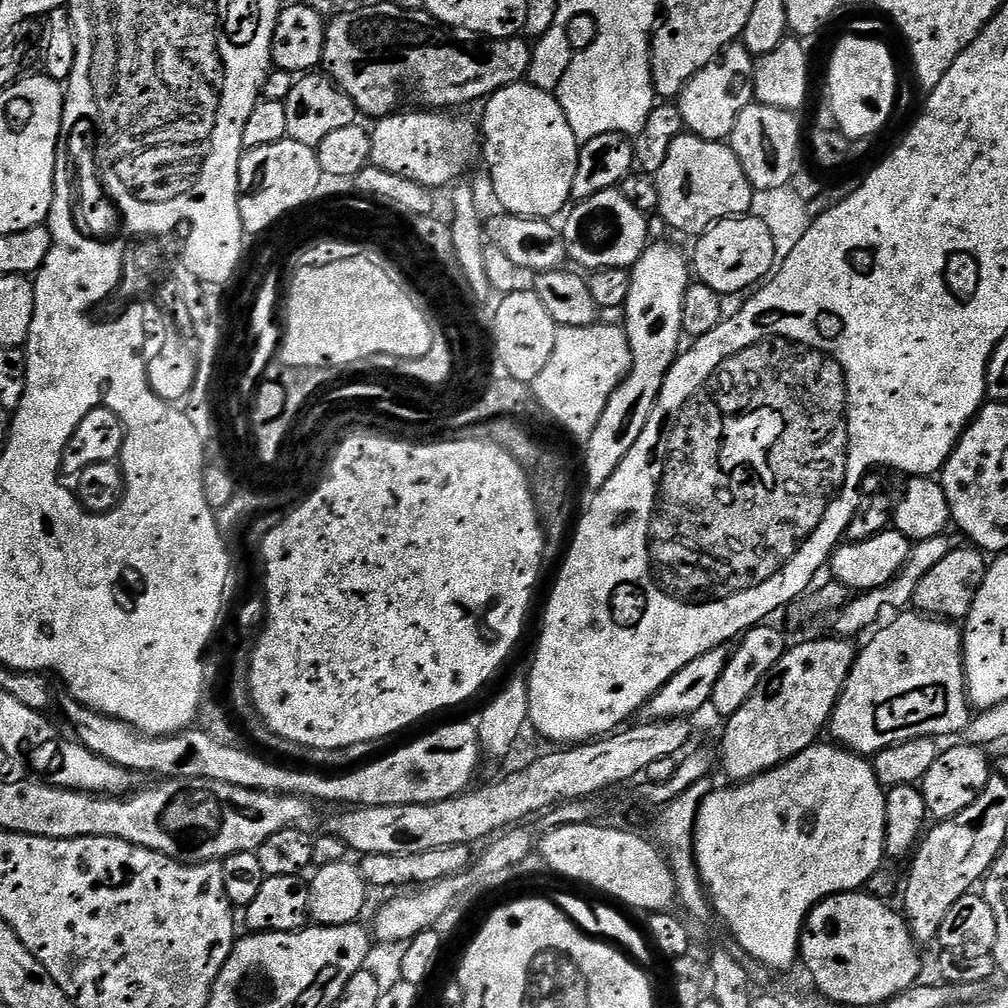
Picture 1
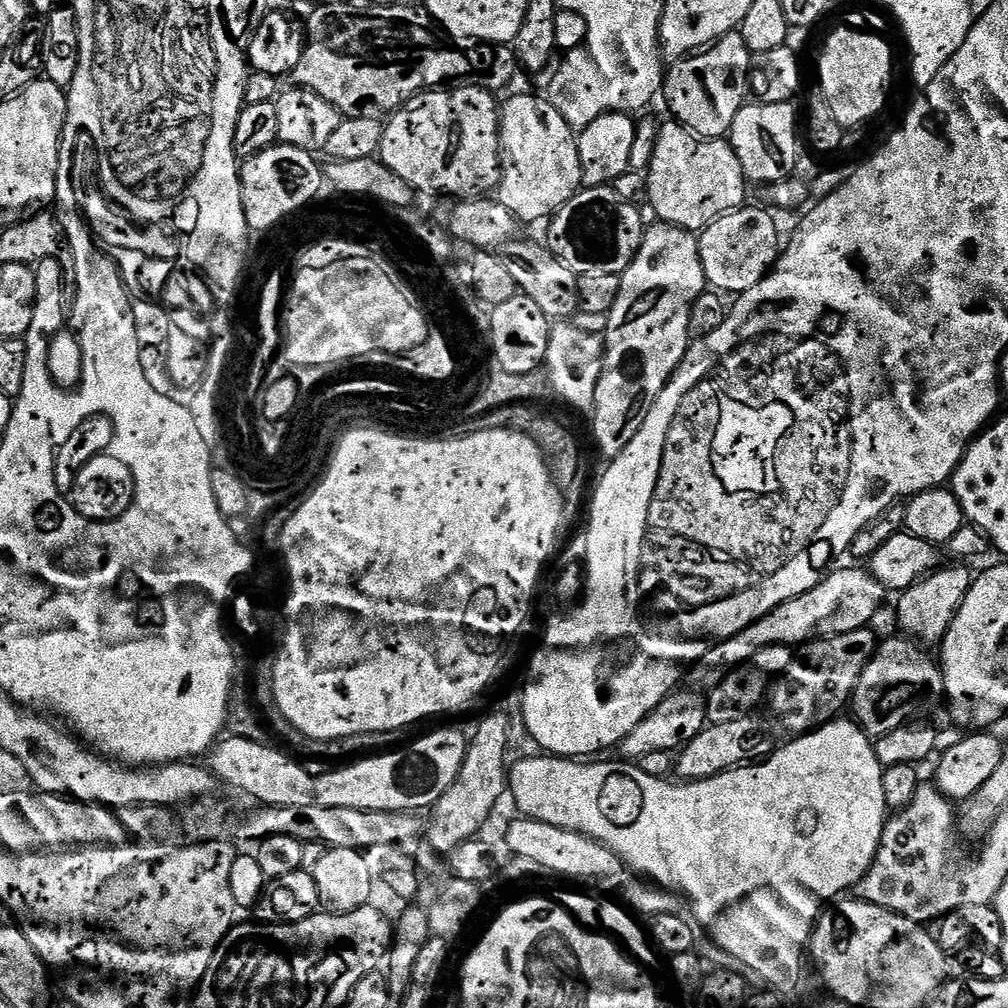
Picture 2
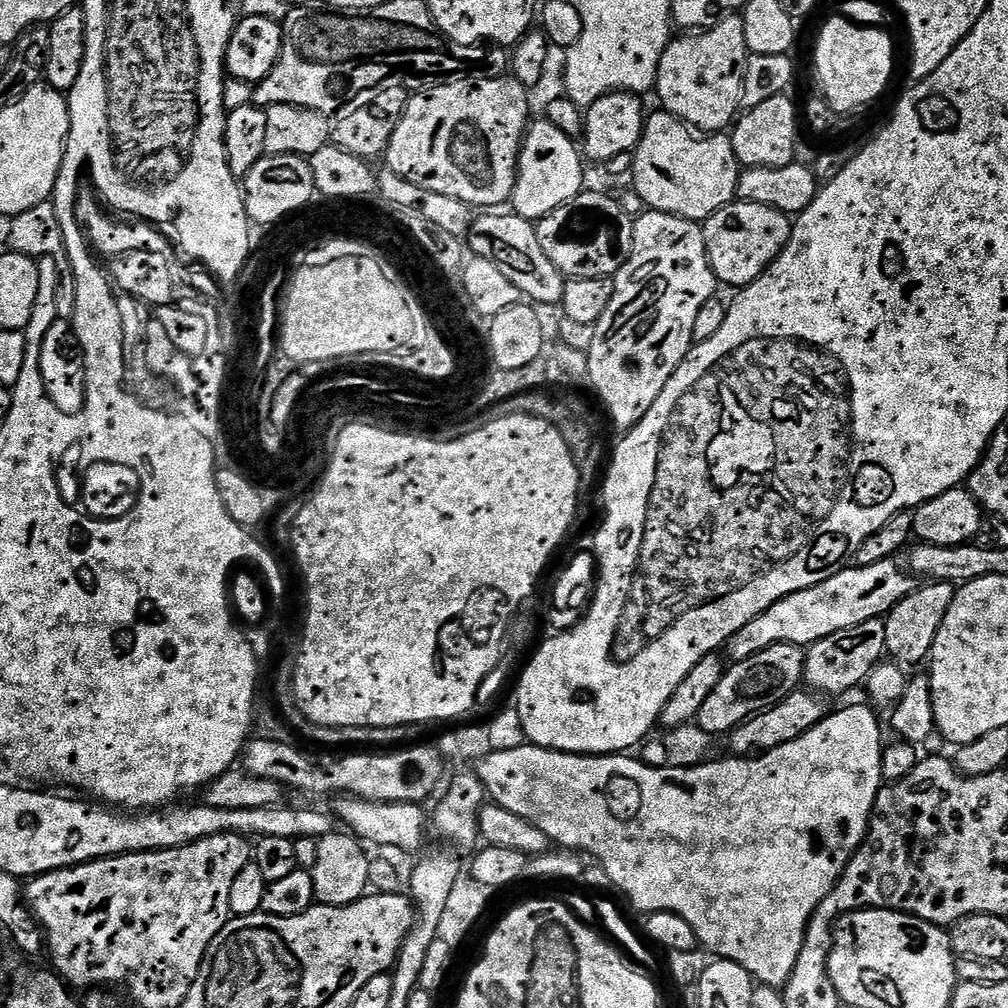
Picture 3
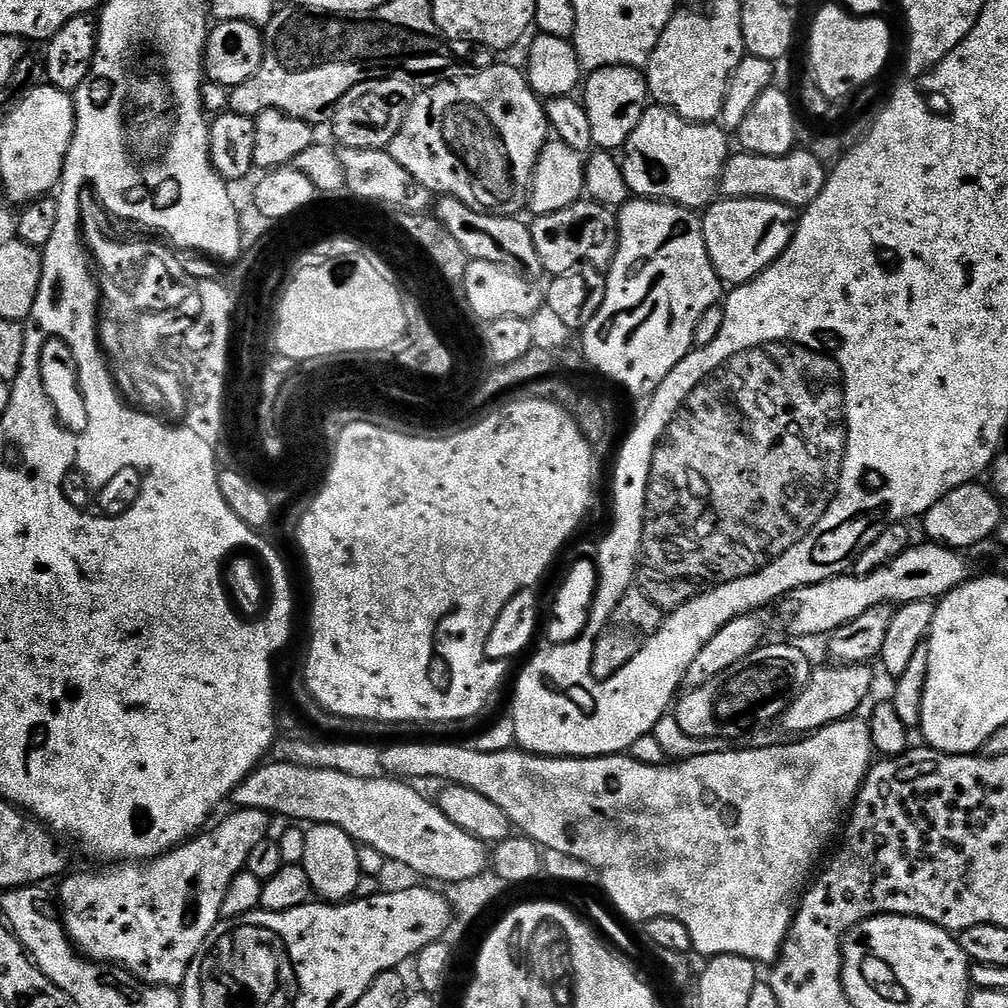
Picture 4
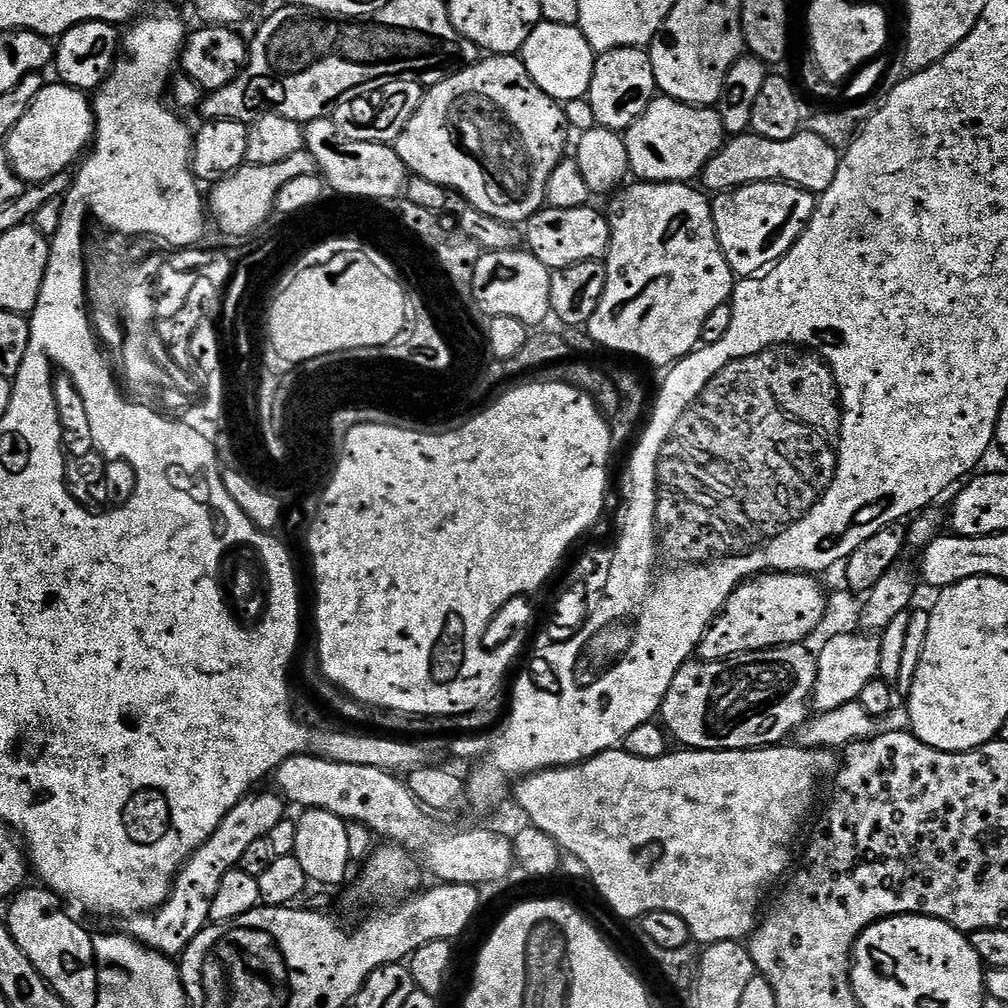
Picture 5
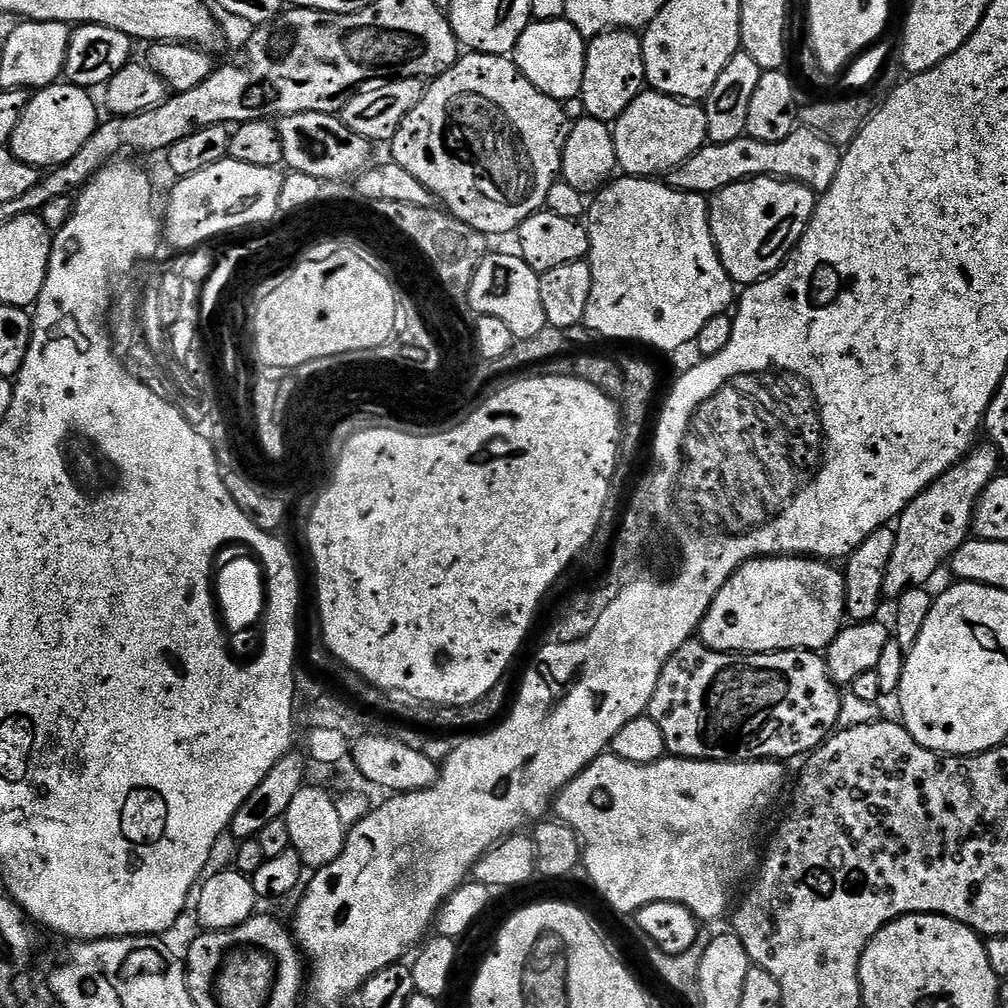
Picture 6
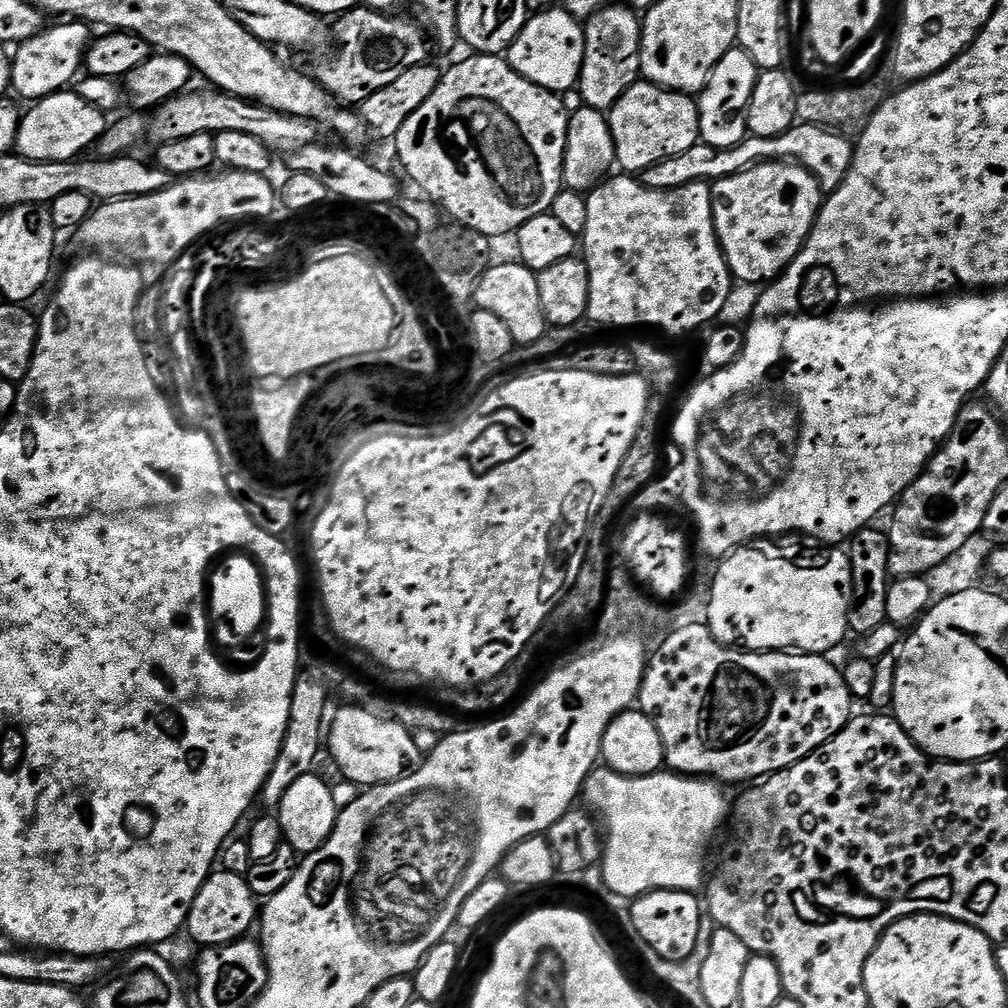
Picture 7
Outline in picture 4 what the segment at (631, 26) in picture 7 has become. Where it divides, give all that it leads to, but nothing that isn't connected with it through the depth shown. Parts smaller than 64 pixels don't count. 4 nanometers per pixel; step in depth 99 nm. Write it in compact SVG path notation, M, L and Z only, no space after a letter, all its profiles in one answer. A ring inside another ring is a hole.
M606 66L599 68L597 72L587 73L582 84L583 92L582 103L590 120L595 147L600 150L623 149L624 143L630 138L630 134L634 134L634 126L638 126L638 122L642 122L642 114L650 106L647 75L641 69L630 66Z

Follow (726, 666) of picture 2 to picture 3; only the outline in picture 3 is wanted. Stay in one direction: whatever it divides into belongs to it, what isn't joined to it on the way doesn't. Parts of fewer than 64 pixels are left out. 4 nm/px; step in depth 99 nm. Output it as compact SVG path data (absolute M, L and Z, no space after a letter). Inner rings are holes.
M890 559L874 562L874 566L849 566L826 578L826 582L818 582L818 586L798 590L774 602L770 610L746 622L738 634L728 639L726 653L729 661L745 660L775 644L811 646L822 638L830 638L830 634L838 634L838 630L850 630L850 626L887 616L894 605L902 602L902 598L909 596L918 586L917 581L896 563L895 559Z

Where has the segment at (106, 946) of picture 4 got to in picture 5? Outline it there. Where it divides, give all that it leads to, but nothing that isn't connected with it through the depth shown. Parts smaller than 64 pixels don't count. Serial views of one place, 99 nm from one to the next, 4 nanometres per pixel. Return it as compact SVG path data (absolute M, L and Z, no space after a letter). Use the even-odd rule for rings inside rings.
M272 790L259 791L249 792L236 803L234 810L226 814L226 818L222 818L218 830L214 830L212 837L180 869L168 897L159 908L153 908L151 912L138 912L127 921L127 935L155 952L176 958L184 953L186 946L201 930L208 927L210 902L214 902L218 882L222 882L224 875L239 865L242 853L247 847L267 838L270 830L274 830L274 826L278 826L278 822L286 818L284 797Z

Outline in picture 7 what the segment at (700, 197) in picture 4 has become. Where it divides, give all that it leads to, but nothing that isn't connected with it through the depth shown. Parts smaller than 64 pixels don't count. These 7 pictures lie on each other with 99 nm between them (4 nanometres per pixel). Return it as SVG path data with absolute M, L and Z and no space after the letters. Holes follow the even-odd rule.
M637 82L630 86L606 117L616 151L615 163L628 174L642 173L654 166L654 162L674 158L674 154L686 154L690 146L701 143L697 101L691 95L658 84Z

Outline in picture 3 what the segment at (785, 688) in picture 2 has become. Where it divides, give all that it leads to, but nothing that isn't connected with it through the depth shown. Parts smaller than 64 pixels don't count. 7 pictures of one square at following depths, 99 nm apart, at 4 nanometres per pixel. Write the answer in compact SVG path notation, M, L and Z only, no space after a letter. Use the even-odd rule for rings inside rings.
M883 619L861 622L858 626L850 626L850 630L838 630L838 634L830 634L830 638L822 638L807 649L803 683L813 693L829 692L832 696L840 696L859 684L861 687L877 664L885 659L885 646L886 626Z

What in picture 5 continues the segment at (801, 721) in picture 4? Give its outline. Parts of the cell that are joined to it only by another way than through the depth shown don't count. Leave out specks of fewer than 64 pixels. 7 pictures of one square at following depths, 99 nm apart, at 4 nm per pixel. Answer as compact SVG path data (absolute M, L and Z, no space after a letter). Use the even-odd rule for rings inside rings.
M857 632L834 637L816 656L813 709L817 713L824 713L857 701L864 686L879 677L880 666L881 642L877 635Z

